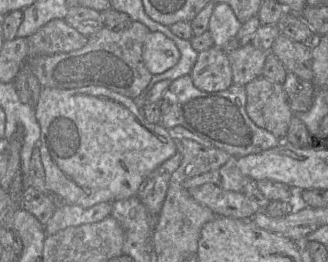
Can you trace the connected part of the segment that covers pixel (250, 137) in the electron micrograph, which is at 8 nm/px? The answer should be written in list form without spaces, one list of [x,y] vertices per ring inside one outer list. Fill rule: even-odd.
[[[184,75],[171,82],[159,102],[160,124],[167,130],[183,126],[213,146],[223,149],[233,158],[260,153],[278,146],[284,139],[258,127],[246,112],[246,101],[244,86],[232,84],[224,91],[206,92],[195,87],[190,75]]]

